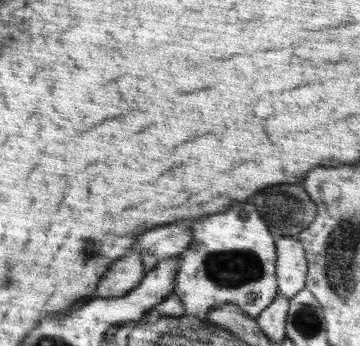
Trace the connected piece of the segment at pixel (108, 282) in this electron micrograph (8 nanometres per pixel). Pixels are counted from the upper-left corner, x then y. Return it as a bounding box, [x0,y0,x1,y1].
[95,251,146,298]

